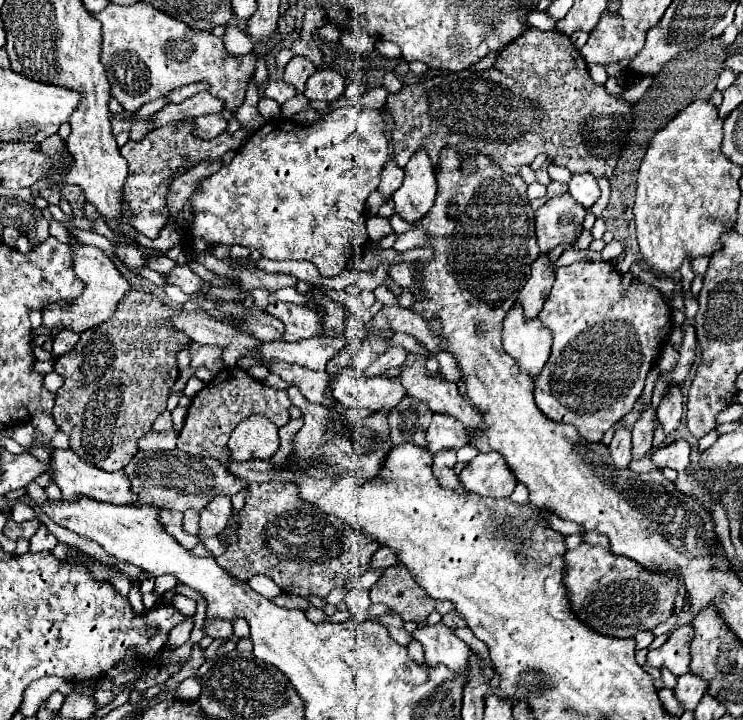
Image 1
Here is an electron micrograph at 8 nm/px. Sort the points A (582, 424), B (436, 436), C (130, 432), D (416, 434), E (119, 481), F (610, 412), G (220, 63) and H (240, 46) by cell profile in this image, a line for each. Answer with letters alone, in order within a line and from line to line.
A F
B
C
D
E
G
H

